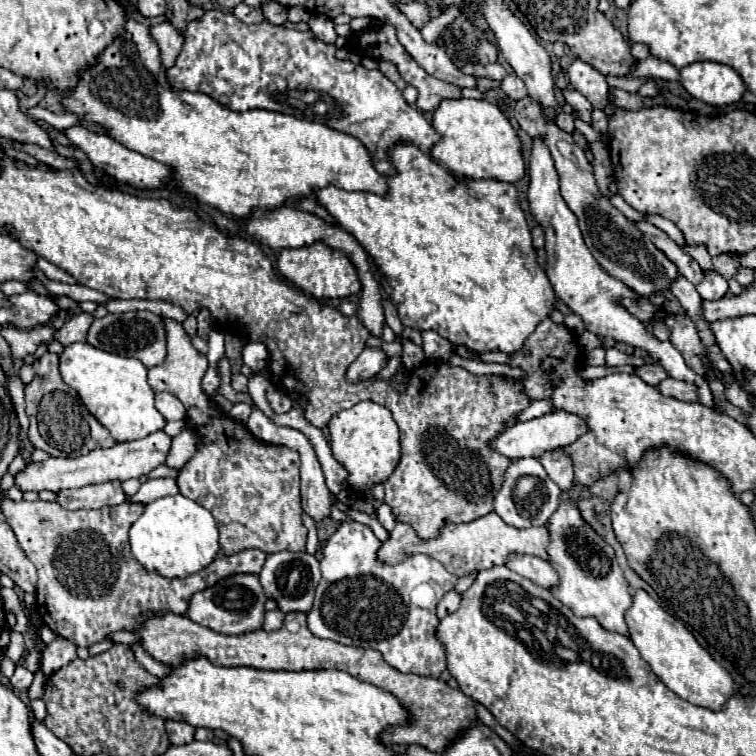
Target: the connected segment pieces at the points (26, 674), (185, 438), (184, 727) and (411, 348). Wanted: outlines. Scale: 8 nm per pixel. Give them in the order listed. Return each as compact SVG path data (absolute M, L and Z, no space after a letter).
M19 664L19 666L15 668L15 674L11 676L9 682L11 682L11 686L17 688L17 690L27 690L27 688L31 686L31 682L33 682L33 674Z
M185 430L179 436L175 436L171 444L171 452L167 456L167 466L183 468L185 462L193 458L193 454L197 452L197 444L199 444L199 434L193 430Z
M167 720L165 730L167 730L167 736L169 736L169 742L177 744L177 746L191 742L193 734L195 734L193 726L189 726L187 722L175 722L175 720Z
M403 340L401 344L403 344L401 359L407 369L413 370L425 362L425 355L421 347L415 345L410 340Z

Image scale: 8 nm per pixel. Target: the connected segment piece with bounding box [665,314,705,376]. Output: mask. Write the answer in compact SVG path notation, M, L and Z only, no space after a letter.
M675 314L675 318L665 318L667 326L671 328L671 342L675 348L685 356L687 364L701 376L705 376L705 366L701 362L701 354L705 354L705 346L697 334L697 326L685 316Z

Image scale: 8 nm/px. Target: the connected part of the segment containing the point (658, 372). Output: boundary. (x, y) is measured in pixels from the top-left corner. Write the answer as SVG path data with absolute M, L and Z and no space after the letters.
M643 364L643 366L635 366L635 374L637 374L643 382L647 382L649 386L655 386L655 384L659 384L661 380L665 380L665 378L667 378L665 370L663 370L661 366L657 366L657 364Z

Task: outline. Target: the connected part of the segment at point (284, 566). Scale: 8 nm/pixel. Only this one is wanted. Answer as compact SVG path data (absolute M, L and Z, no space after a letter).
M279 552L271 554L259 574L261 586L267 594L267 598L273 598L279 606L281 612L303 612L307 614L313 606L313 596L315 596L315 586L321 580L321 570L319 570L319 560L313 554L307 552Z

